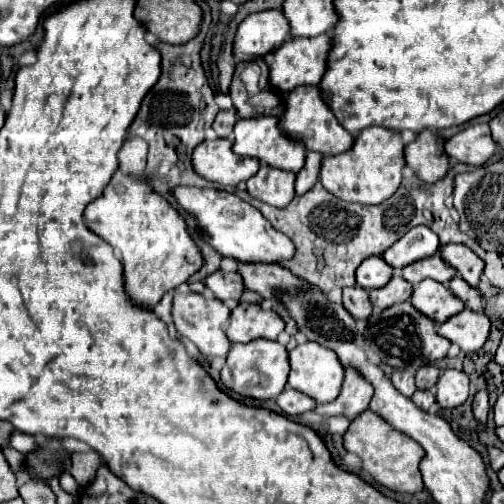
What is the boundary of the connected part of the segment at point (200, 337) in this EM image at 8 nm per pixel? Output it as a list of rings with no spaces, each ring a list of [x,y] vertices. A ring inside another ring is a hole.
[[[182,291],[176,293],[174,297],[174,305],[172,305],[172,321],[176,325],[176,329],[180,331],[180,335],[188,337],[206,359],[212,357],[224,357],[230,349],[230,341],[224,335],[224,327],[228,323],[230,317],[230,309],[216,297],[204,297],[200,293],[192,293],[192,291]]]

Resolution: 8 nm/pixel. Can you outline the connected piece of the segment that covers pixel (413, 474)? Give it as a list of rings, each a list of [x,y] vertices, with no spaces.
[[[366,409],[360,413],[350,429],[344,435],[344,447],[346,451],[356,453],[362,459],[362,469],[374,477],[376,483],[396,491],[396,493],[408,493],[414,495],[418,491],[424,491],[422,475],[420,475],[420,461],[424,459],[424,451],[420,443],[416,443],[412,437],[394,431],[388,421],[380,415],[376,415],[372,409]]]

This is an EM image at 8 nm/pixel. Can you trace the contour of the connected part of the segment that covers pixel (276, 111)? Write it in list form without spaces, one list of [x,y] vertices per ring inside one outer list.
[[[260,61],[262,75],[258,83],[258,93],[250,95],[240,79],[240,69],[236,71],[232,85],[230,85],[230,97],[240,117],[258,117],[258,115],[276,115],[280,117],[280,111],[284,111],[282,97],[268,87],[268,65]]]

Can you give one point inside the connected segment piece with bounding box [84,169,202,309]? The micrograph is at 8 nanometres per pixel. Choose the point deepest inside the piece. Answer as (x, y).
(152, 238)

